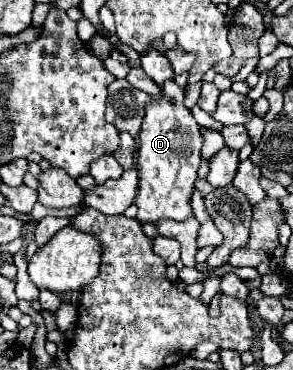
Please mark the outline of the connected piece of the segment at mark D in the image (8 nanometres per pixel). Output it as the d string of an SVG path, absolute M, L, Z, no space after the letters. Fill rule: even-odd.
M171 78L161 88L161 98L145 106L137 150L139 188L135 204L139 208L139 222L157 222L161 218L185 220L193 214L189 198L193 194L193 182L197 180L197 168L201 164L203 138L199 132L201 126L183 104L183 94L183 88Z

